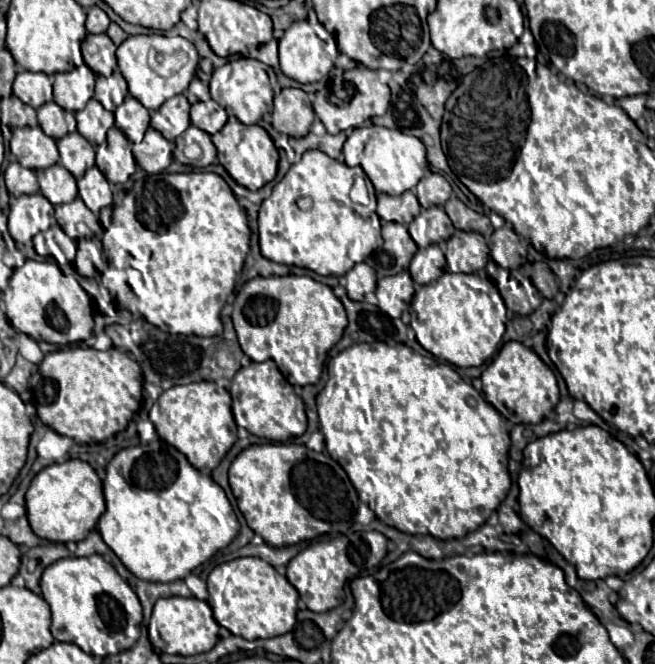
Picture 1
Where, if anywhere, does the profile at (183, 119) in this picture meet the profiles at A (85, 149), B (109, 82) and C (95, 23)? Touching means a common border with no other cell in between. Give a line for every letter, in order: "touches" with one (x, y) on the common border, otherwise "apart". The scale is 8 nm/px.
A: apart
B: apart
C: apart

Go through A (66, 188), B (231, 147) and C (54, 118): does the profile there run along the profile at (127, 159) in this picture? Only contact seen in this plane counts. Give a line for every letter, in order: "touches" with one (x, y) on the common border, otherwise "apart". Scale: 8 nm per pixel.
A: apart
B: apart
C: apart

